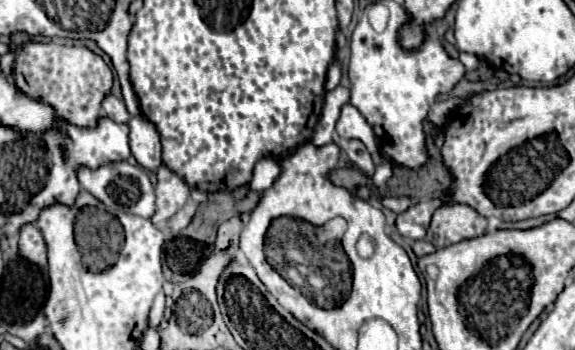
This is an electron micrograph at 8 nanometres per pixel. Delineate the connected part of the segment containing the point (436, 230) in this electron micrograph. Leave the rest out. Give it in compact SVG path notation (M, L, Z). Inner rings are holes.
M453 204L453 206L441 206L431 220L431 226L427 230L427 240L435 248L445 248L451 244L457 244L467 238L475 238L485 234L487 220L477 214L467 204Z

